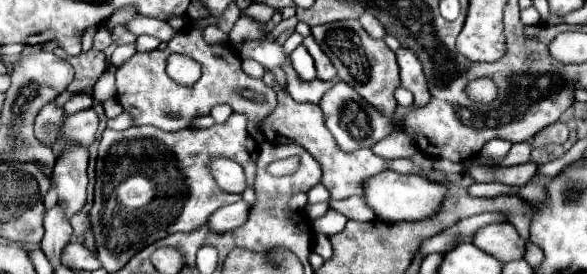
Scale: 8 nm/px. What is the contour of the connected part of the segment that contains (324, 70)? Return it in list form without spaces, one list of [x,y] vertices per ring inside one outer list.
[[[309,35],[303,39],[303,45],[307,47],[307,51],[311,53],[311,57],[315,59],[315,69],[317,69],[317,79],[323,81],[331,81],[337,75],[337,69],[333,67],[333,63],[329,61],[329,57],[321,51],[321,47],[315,43],[315,39]]]

